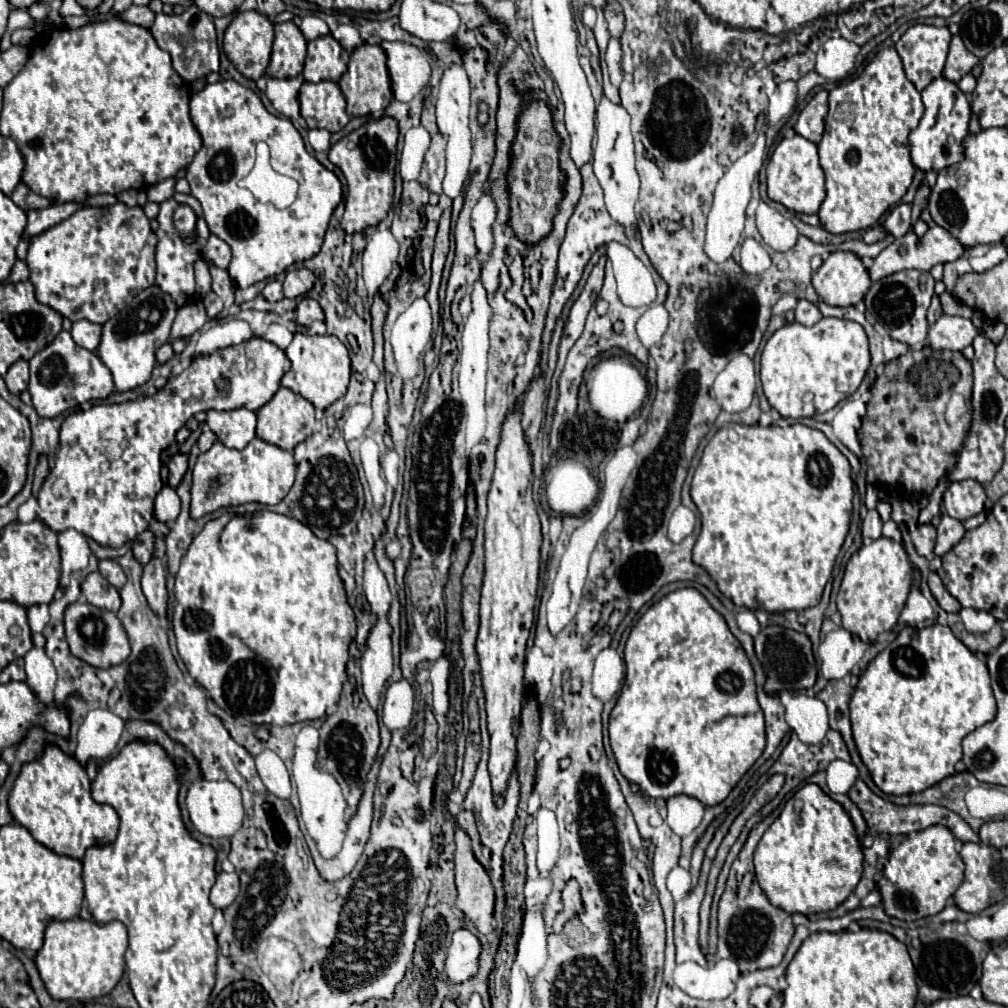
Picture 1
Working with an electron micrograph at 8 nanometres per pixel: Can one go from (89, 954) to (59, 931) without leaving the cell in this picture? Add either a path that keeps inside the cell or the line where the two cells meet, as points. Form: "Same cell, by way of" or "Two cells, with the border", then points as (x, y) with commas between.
Same cell, by way of (77, 939)

